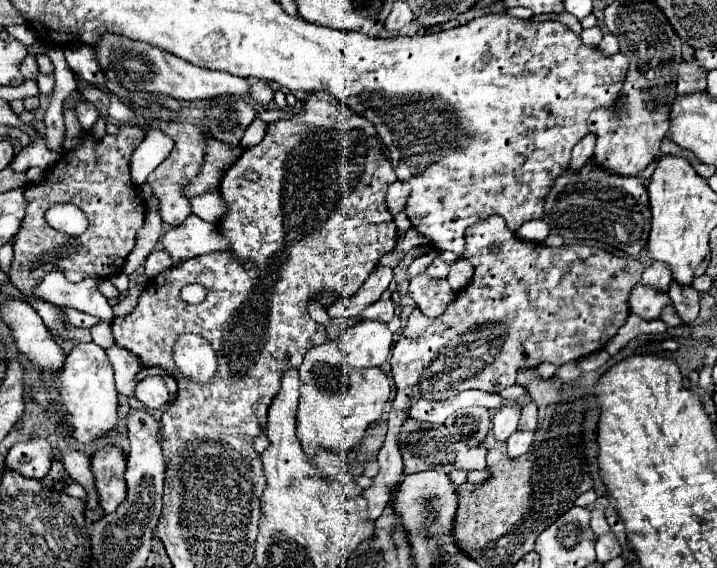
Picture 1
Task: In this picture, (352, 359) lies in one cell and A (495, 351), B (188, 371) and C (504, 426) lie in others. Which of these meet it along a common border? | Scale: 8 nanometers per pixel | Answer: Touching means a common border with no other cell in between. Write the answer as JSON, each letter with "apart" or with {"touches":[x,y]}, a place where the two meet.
{"A":{"touches":[390,350]},"B":"apart","C":"apart"}

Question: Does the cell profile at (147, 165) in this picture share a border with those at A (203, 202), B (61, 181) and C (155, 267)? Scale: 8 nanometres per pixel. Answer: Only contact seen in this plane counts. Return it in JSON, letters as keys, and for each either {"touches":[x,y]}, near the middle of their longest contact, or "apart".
{"A":"apart","B":{"touches":[129,161]},"C":"apart"}

